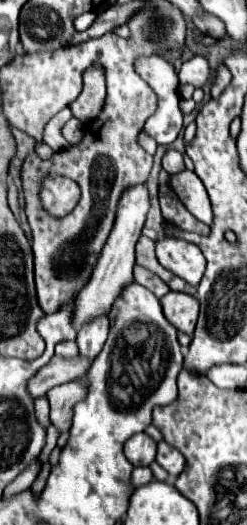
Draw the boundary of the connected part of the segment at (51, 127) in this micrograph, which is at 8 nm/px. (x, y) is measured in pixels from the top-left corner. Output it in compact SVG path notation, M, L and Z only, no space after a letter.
M63 109L59 111L45 127L43 131L43 141L53 149L53 151L63 151L63 149L69 149L71 143L61 135L61 127L71 119L71 111L69 109Z

